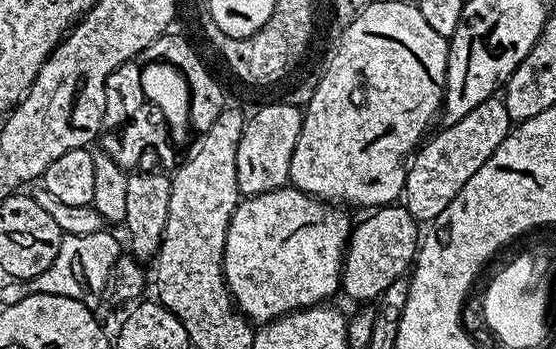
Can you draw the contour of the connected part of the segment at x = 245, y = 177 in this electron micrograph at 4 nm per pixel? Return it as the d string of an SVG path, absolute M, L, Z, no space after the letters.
M282 101L267 103L256 109L243 124L241 145L237 145L237 185L240 196L269 193L278 187L288 186L291 174L289 165L293 161L293 149L297 149L297 137L301 137L303 111L298 106Z

